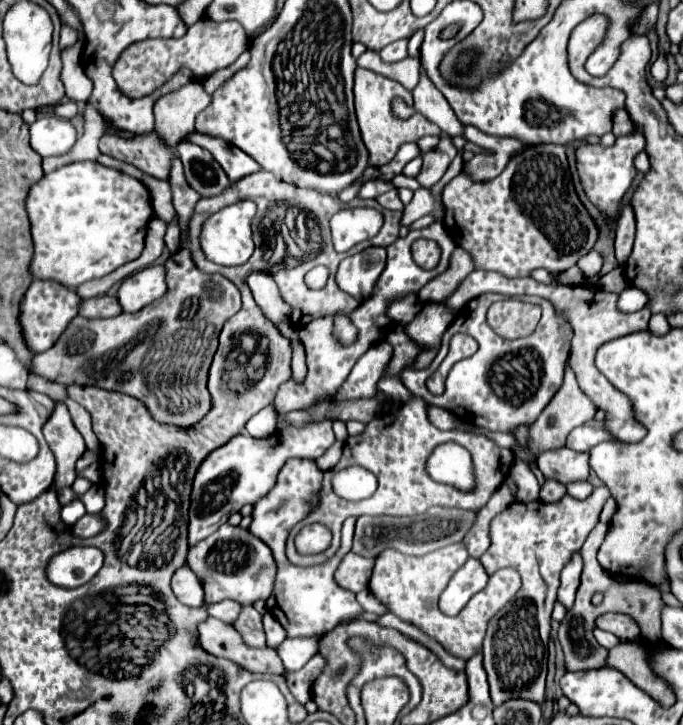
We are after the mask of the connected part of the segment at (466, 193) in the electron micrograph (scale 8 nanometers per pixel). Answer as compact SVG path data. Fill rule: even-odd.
M539 144L525 150L525 154L509 160L507 168L497 178L485 184L471 182L465 174L455 176L443 188L443 204L443 224L447 232L451 230L455 244L471 254L475 260L475 270L493 270L507 278L529 278L537 268L545 268L555 274L565 272L575 266L581 256L591 252L599 238L599 228L573 186L565 146L559 144Z

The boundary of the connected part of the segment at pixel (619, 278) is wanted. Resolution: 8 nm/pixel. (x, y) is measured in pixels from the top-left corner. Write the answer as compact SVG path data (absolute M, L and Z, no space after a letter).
M616 267L615 270L607 272L605 276L601 276L599 286L609 290L609 292L617 292L620 294L627 287L627 279L622 267Z

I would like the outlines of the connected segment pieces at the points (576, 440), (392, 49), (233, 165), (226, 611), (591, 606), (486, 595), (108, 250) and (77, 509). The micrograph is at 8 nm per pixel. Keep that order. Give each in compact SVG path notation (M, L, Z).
M577 428L567 436L565 446L575 452L589 452L595 444L599 444L603 440L615 440L615 438L611 438L609 432L583 432Z
M397 40L397 42L389 44L389 46L385 46L379 52L379 56L383 58L383 62L399 62L399 60L403 60L407 56L407 44L409 44L409 40Z
M193 132L193 134L187 136L187 140L207 148L213 154L213 158L221 164L221 168L225 170L225 174L229 176L231 182L259 170L259 164L255 164L255 160L251 160L251 156L247 156L243 150L235 148L233 144L227 144L221 138L201 134L201 132Z
M223 600L221 604L211 604L207 606L207 614L213 616L213 618L219 618L227 624L235 622L237 616L239 616L239 604L233 602L233 600Z
M587 538L581 552L583 552L583 574L581 574L581 586L577 590L575 606L565 614L561 626L559 626L559 642L565 652L565 666L567 670L591 670L601 668L601 650L595 650L595 620L605 612L623 612L631 616L639 628L641 636L647 640L661 640L661 608L663 598L661 590L655 586L649 586L639 580L631 582L617 582L607 574L601 564L597 562L597 550L601 546L603 538Z
M463 542L451 544L425 556L405 556L397 550L387 548L377 556L373 576L369 580L369 590L391 614L417 626L427 636L435 638L449 654L463 658L467 662L471 656L475 656L475 652L481 650L487 622L519 590L521 578L513 568L497 571L489 577L488 585L475 594L457 616L447 616L439 610L439 596L449 584L451 576L465 564L465 556L467 546Z
M89 160L67 164L51 174L45 174L37 184L33 184L27 198L27 212L31 220L31 236L35 242L31 274L41 280L61 282L69 288L77 288L87 280L107 276L119 266L139 258L145 248L149 220L153 216L151 194L141 180Z
M79 500L63 506L63 510L61 510L61 518L63 518L63 522L69 524L69 526L73 526L83 514L85 514L85 506L83 506Z

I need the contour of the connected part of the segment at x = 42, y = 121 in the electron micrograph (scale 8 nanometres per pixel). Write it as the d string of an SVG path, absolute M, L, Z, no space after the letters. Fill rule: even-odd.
M45 114L31 124L31 148L41 156L61 156L69 152L77 140L75 126L59 116Z

